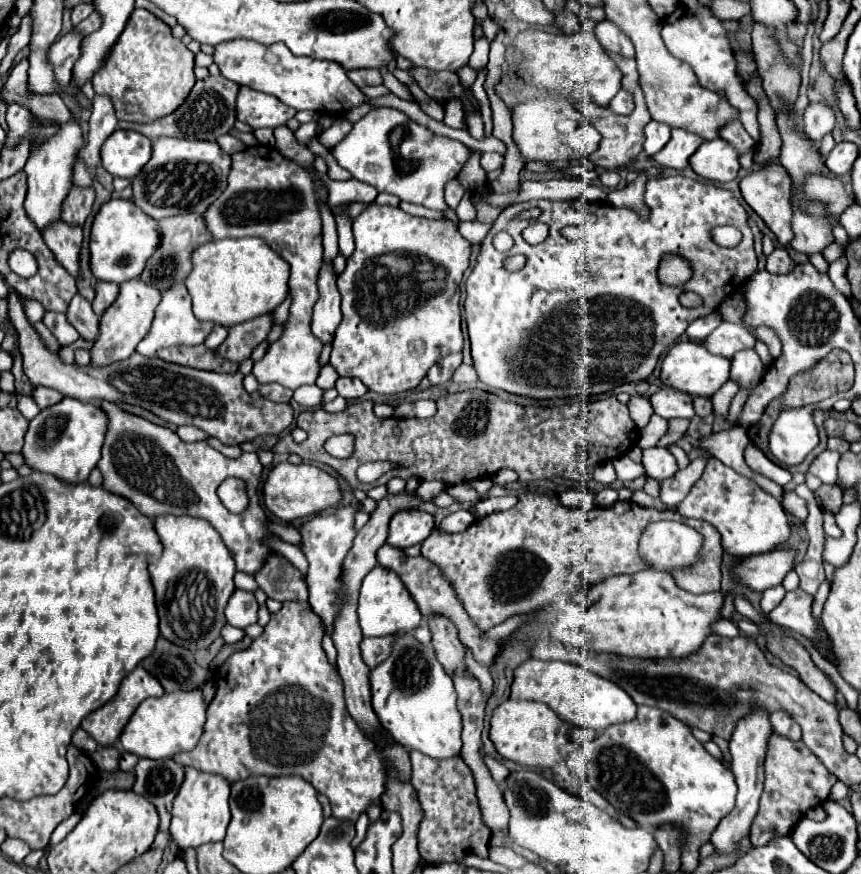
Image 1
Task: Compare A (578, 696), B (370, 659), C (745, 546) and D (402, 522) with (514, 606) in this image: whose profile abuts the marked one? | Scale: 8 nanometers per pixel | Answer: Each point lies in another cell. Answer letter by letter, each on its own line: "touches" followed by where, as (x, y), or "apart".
A: apart
B: apart
C: touches (704, 521)
D: touches (429, 535)

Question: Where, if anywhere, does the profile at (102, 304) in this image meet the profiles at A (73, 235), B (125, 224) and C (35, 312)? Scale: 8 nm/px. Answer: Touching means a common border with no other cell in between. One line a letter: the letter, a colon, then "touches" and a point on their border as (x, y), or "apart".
A: apart
B: touches (109, 281)
C: apart

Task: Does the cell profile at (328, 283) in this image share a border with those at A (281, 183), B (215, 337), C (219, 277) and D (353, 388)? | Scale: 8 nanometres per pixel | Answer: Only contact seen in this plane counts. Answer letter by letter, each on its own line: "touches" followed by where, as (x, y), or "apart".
A: touches (314, 305)
B: apart
C: apart
D: apart

